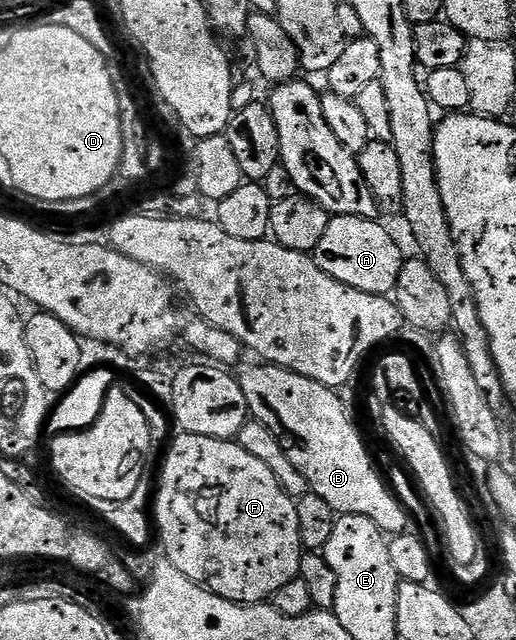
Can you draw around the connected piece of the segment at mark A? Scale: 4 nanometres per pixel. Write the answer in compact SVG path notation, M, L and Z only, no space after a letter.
M331 216L324 238L320 238L312 253L316 266L336 282L352 286L373 296L389 297L398 285L404 263L402 248L394 236L378 220L355 216Z

